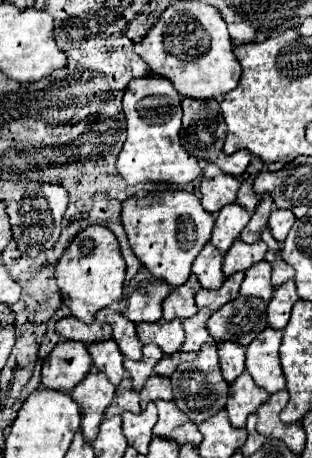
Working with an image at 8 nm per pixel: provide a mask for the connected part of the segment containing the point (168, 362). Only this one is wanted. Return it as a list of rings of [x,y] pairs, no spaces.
[[[176,352],[176,354],[172,354],[172,356],[164,356],[162,360],[160,360],[160,364],[156,364],[156,368],[154,368],[154,374],[156,376],[170,376],[174,370],[176,370],[176,366],[178,364],[182,364],[182,362],[190,362],[190,360],[194,360],[196,358],[196,354],[186,354],[186,352]]]

